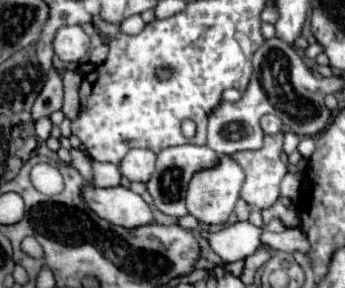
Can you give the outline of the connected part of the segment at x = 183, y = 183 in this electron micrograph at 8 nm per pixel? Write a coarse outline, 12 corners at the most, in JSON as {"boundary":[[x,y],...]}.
{"boundary":[[179,145],[157,155],[147,191],[159,211],[183,217],[197,169],[217,163],[209,147]]}

